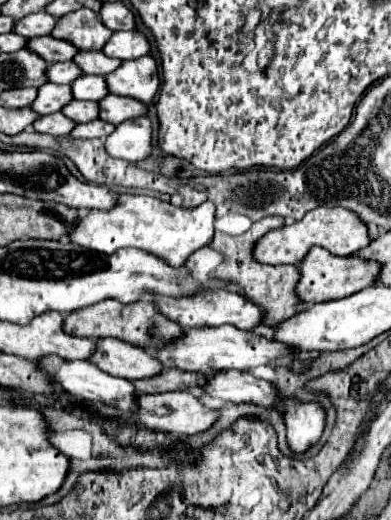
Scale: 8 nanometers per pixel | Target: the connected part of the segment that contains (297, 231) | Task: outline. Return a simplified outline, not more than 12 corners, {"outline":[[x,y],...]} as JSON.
{"outline":[[316,207],[266,233],[254,257],[300,265],[314,245],[352,255],[370,245],[366,223],[344,207]]}

